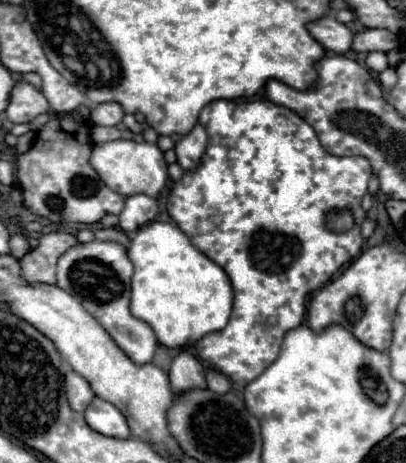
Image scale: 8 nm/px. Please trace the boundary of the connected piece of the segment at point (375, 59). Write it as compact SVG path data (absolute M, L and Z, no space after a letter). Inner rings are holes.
M371 52L365 60L366 67L376 73L382 73L388 67L387 54L382 52Z

